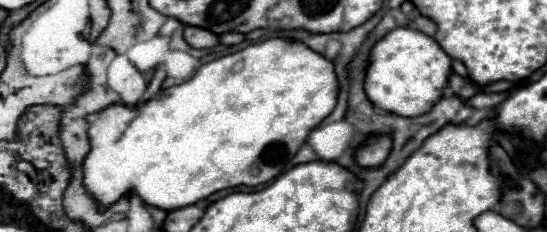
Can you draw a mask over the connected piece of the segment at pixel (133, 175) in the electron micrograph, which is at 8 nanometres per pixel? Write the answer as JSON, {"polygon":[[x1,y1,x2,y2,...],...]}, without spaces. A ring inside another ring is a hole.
{"polygon":[[271,38,259,44,249,44,247,48,217,58,213,62,203,64,193,78,189,78,183,84,171,86,161,90,161,96,151,98,147,102,139,102,135,106,127,106,127,104,111,104,99,112,93,112,87,116,87,138,91,144,91,150,87,152,85,160,83,160,83,188,89,196,95,198,99,212,105,212,107,208,111,208,119,198,123,196,137,196,141,202,161,208,165,212,177,210,177,208,185,208,191,204,197,204,199,200,205,200,209,194,215,194,219,190,225,188,235,188,235,186,259,186,265,184,269,180,273,180,275,176,279,176,283,172,283,162,291,160,297,150,301,148,301,142,307,140,309,132,323,120,329,116,329,112,335,108,337,102,337,78,333,72,333,64,327,58,321,58,317,52,313,52,311,48,307,48,301,42,291,42,291,40,283,40,283,38]]}

